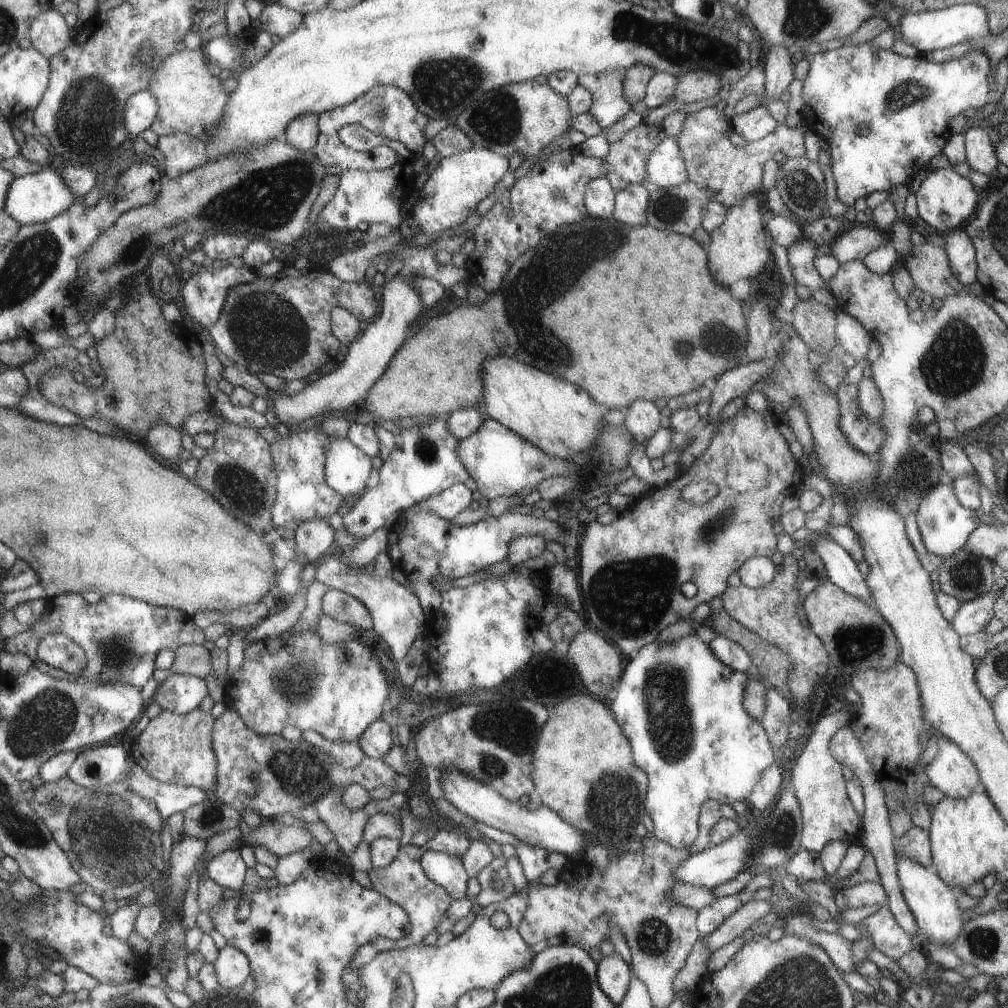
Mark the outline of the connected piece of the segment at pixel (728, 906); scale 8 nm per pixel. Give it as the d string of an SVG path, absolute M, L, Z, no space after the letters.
M726 895L717 897L711 904L707 904L697 911L694 926L699 932L699 936L705 936L713 932L723 920L741 906L741 901L737 895Z

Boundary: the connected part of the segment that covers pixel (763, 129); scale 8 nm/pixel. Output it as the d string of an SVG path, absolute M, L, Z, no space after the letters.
M759 105L748 112L733 115L729 124L729 130L739 134L746 142L764 138L779 125L767 110Z

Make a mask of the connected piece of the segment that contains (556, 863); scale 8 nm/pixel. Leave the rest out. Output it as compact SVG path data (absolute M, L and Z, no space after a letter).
M521 841L517 842L514 848L527 883L539 881L542 874L551 868L559 872L567 859L561 854L549 852L541 847L529 846Z

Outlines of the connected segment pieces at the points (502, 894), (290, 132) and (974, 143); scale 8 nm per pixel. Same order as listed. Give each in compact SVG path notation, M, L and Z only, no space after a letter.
M493 857L493 860L479 871L479 906L487 906L489 903L496 903L505 900L514 892L513 884L509 879L505 868L505 857Z
M312 113L299 119L295 118L290 126L287 126L282 138L291 147L299 150L299 153L313 155L319 136L318 115Z
M970 126L963 131L964 158L972 171L978 171L990 176L996 174L995 166L998 163L994 148L987 136L987 127Z

